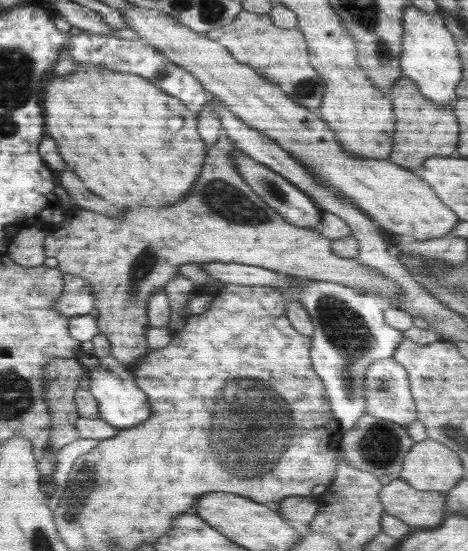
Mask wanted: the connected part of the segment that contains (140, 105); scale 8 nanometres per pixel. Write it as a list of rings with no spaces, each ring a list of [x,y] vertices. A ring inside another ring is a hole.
[[[77,66],[75,68],[75,74],[47,78],[45,88],[43,88],[43,102],[41,104],[43,104],[43,110],[45,110],[45,132],[57,142],[59,154],[63,156],[63,160],[67,162],[67,166],[83,180],[83,184],[91,192],[99,194],[101,198],[109,200],[111,204],[122,206],[122,208],[153,206],[154,209],[158,209],[159,206],[166,207],[167,205],[172,205],[173,202],[177,202],[179,198],[183,198],[191,190],[195,178],[201,174],[199,170],[203,166],[205,153],[208,148],[206,142],[200,137],[198,130],[201,121],[195,113],[190,112],[177,98],[162,92],[160,88],[157,88],[157,86],[145,78],[139,78],[139,76],[133,76],[133,74],[109,72],[109,70],[103,70],[103,68],[95,68],[93,70],[93,68],[81,68],[81,66]]]

